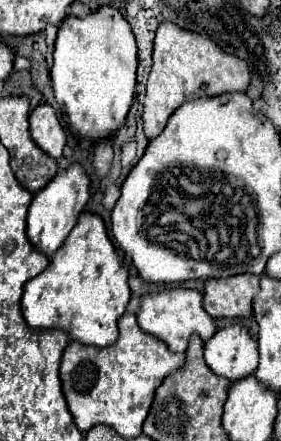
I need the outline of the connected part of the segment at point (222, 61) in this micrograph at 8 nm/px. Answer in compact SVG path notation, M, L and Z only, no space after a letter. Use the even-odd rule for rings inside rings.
M160 23L154 39L152 53L152 69L146 83L144 95L144 133L146 139L164 131L170 115L190 99L202 97L218 97L224 93L246 93L250 83L248 65L234 55L224 53L216 43L212 43L206 35L196 35L192 31L184 31L174 23Z

